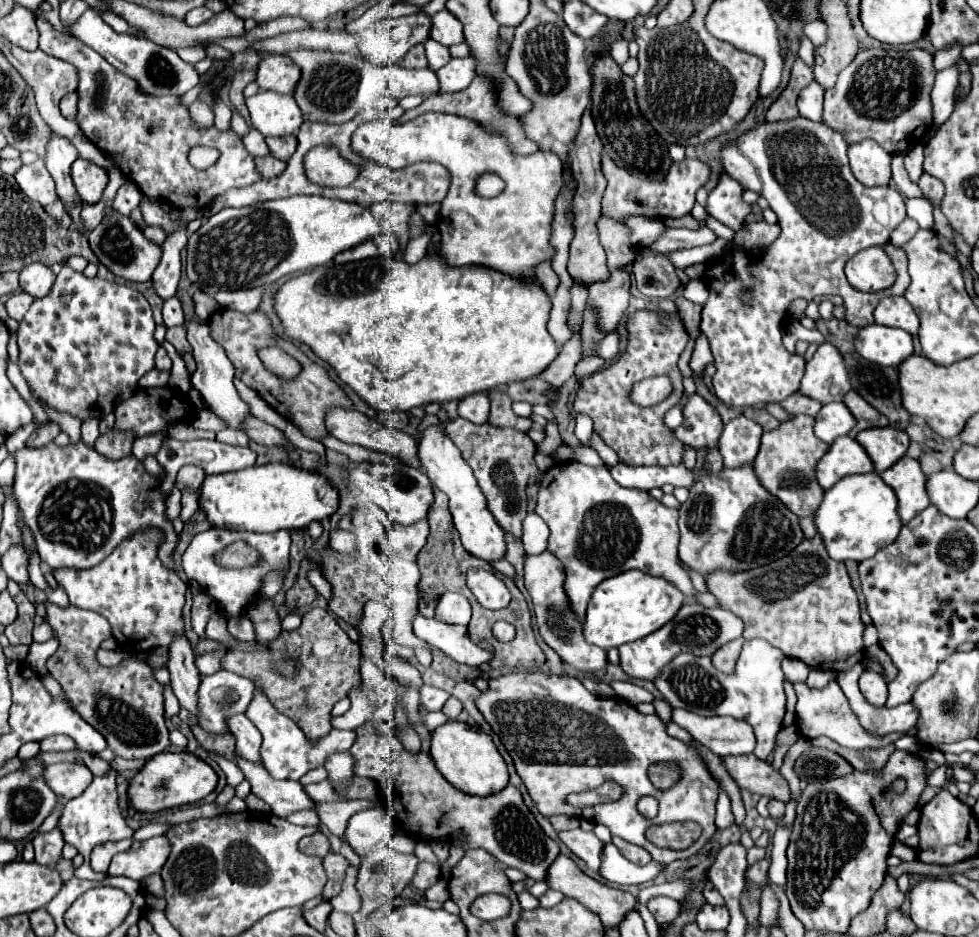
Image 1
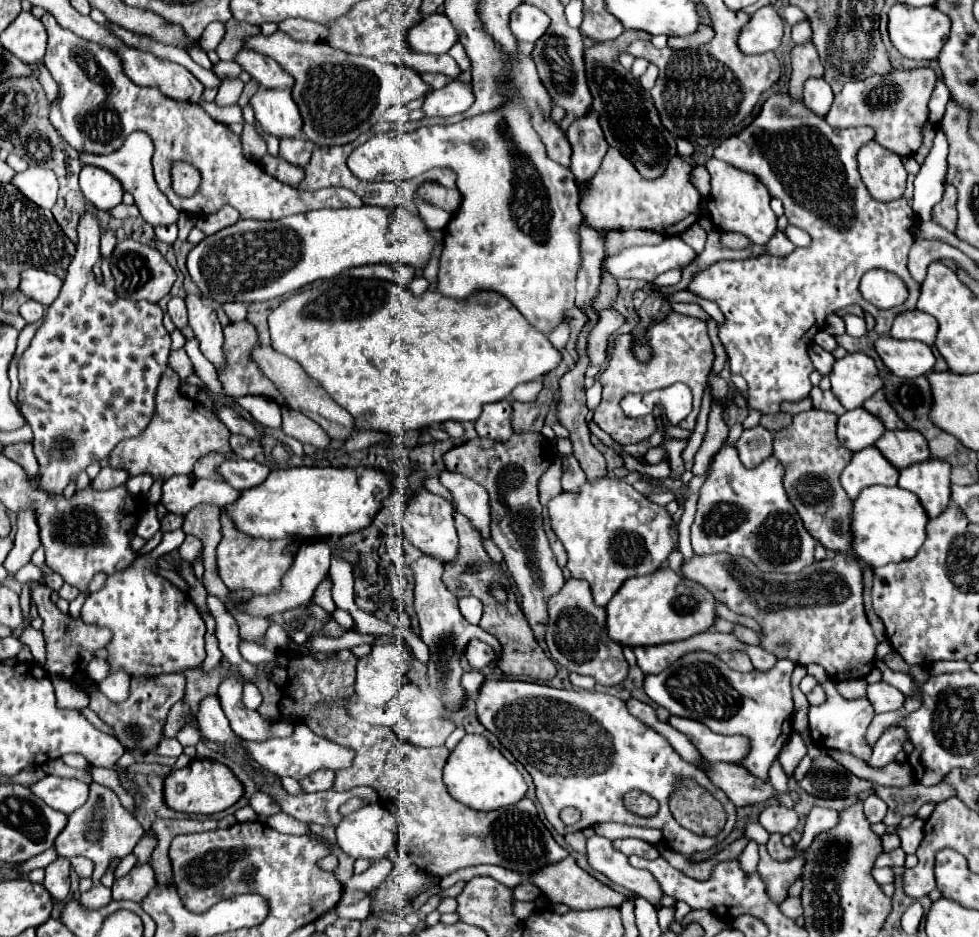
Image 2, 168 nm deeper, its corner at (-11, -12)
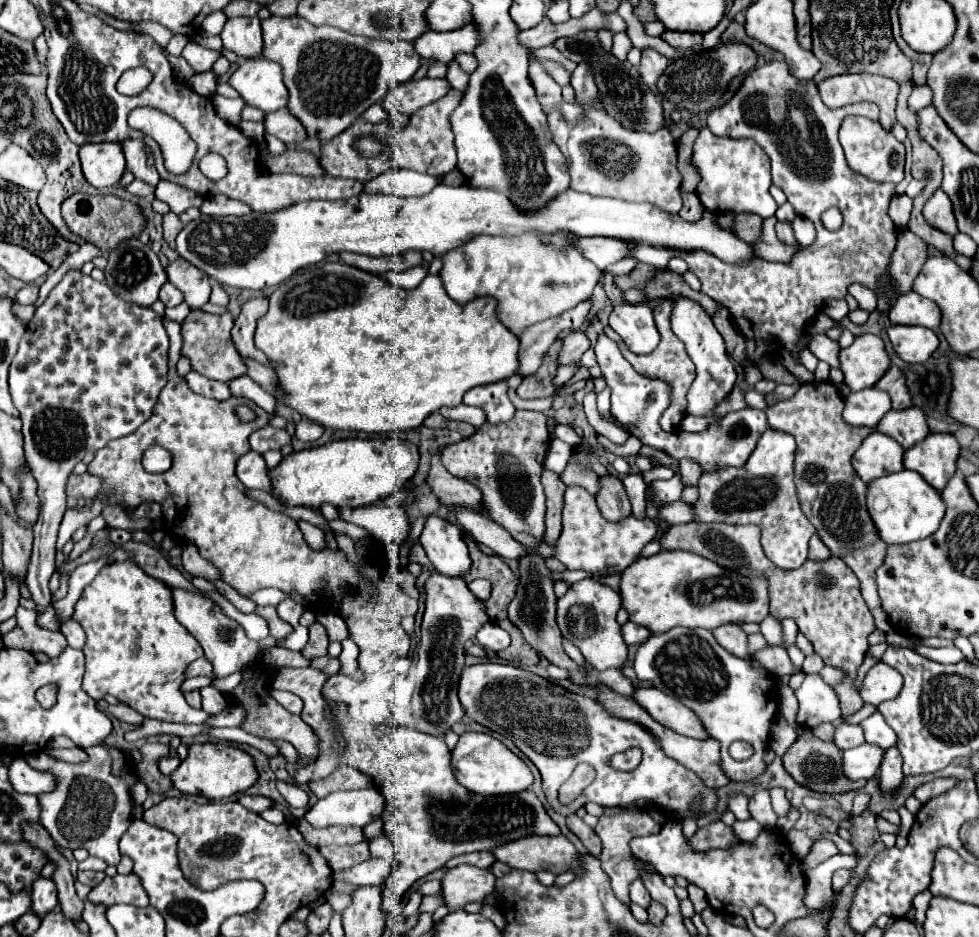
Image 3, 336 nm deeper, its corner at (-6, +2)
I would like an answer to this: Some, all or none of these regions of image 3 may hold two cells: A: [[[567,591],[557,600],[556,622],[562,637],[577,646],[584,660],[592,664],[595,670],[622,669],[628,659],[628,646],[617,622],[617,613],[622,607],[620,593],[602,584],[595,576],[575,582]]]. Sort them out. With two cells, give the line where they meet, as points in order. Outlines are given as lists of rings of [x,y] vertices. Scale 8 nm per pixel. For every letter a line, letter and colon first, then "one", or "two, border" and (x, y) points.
A: one

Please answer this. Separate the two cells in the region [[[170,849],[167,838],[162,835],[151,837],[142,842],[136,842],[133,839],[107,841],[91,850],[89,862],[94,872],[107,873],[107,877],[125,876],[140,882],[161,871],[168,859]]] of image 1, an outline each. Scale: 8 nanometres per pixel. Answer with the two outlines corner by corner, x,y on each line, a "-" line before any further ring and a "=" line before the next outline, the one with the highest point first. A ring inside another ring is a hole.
162,835
142,842
133,841
130,849
112,858
107,877
125,876
140,882
161,871
170,849
167,838
=
125,839
118,841
107,841
97,845
91,850
89,862
94,872
107,873
109,863
115,854
126,852
132,846
133,839

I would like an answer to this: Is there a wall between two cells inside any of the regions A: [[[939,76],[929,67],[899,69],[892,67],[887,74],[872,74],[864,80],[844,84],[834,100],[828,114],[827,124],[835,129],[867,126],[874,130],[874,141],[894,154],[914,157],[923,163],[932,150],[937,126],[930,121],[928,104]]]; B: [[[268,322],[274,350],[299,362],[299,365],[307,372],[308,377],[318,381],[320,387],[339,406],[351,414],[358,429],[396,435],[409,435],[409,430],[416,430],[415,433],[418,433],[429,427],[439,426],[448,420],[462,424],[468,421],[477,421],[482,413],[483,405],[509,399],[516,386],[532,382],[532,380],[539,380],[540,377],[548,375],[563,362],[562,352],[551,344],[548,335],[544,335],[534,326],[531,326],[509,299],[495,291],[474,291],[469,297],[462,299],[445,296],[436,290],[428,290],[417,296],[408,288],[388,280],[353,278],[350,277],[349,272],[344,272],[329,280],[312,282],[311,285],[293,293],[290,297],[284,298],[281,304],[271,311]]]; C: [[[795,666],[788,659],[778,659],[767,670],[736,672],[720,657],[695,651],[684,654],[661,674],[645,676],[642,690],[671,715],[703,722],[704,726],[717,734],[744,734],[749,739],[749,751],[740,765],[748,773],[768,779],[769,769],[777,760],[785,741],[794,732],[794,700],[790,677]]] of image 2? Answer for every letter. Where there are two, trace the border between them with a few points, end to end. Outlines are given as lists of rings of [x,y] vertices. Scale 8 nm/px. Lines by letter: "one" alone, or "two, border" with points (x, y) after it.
A: two, border (929, 122), (922, 129), (922, 143), (914, 156)
B: one
C: one

